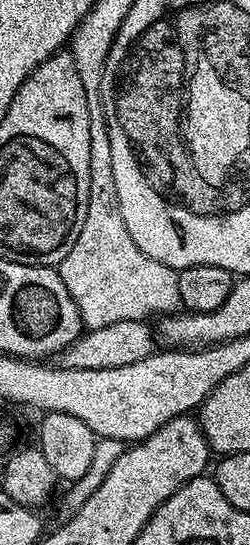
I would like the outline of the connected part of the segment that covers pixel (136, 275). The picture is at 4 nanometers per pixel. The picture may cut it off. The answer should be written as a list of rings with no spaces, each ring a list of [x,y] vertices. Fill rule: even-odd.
[[[99,195],[89,197],[82,235],[78,235],[78,243],[70,247],[70,255],[60,261],[58,270],[88,329],[122,323],[122,319],[148,321],[161,315],[179,313],[182,309],[177,270],[143,253],[138,243],[130,239],[119,205],[107,205]]]

